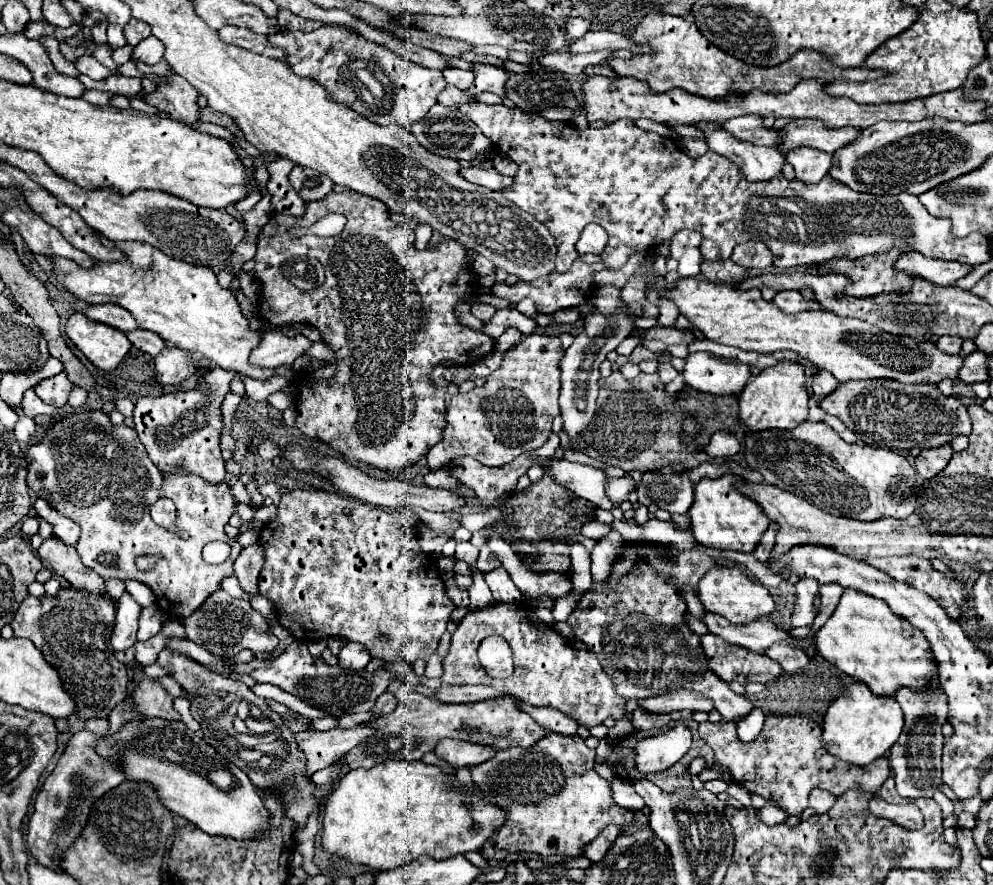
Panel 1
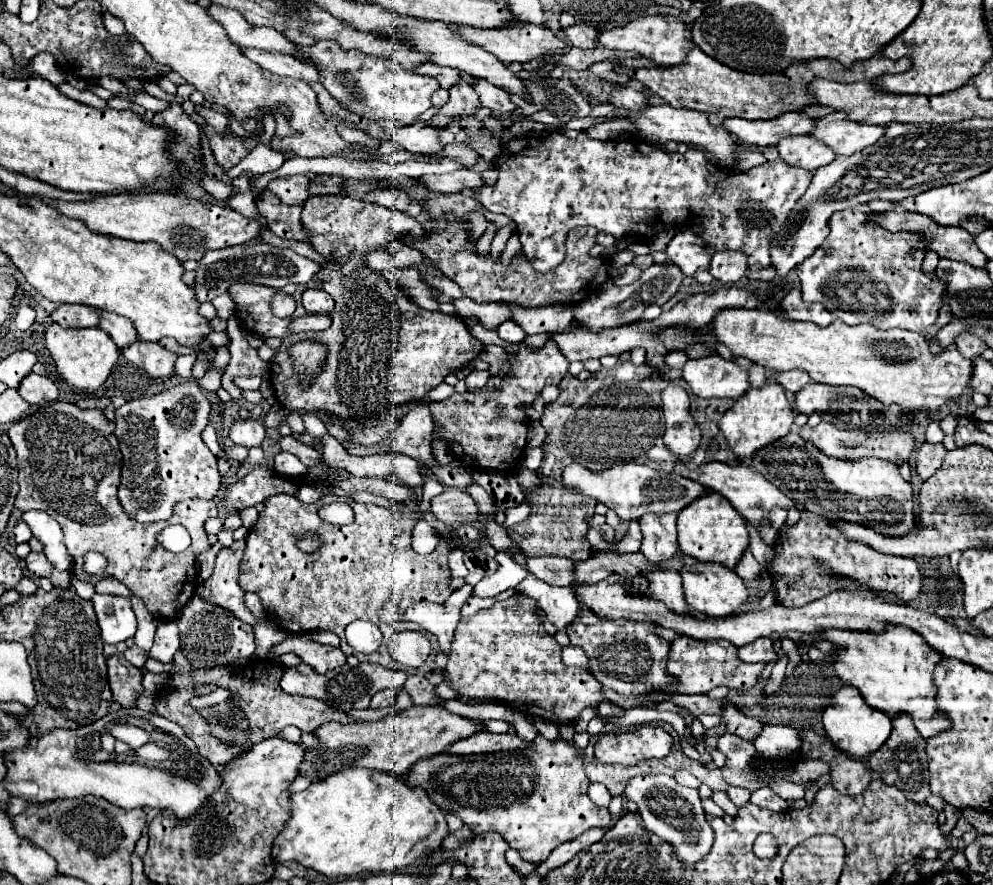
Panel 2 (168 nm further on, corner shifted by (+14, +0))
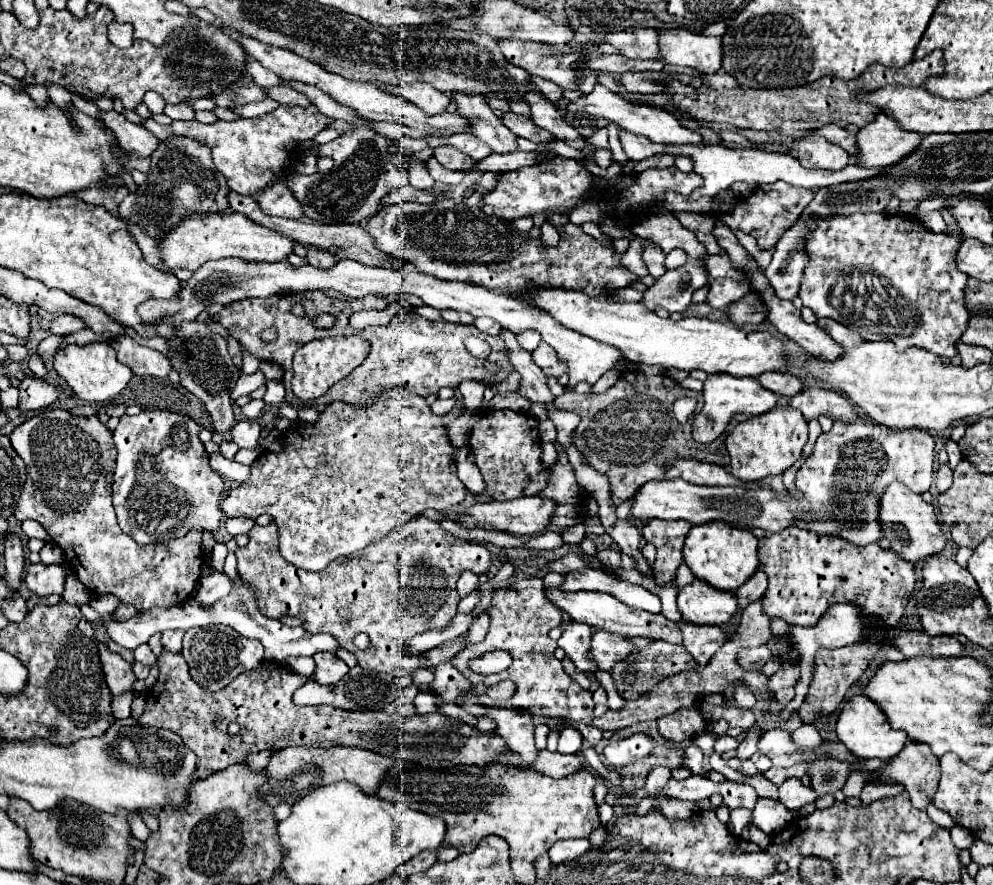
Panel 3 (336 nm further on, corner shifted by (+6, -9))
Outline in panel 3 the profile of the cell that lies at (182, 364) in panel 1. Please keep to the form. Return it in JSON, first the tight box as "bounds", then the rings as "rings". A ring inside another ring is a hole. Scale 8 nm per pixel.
{"bounds":[110,336,172,378],"rings":[[[128,336],[110,340],[110,346],[118,352],[120,362],[126,364],[138,376],[166,378],[172,372],[170,360],[166,356],[162,356],[158,350],[138,344],[136,340],[132,340]]]}

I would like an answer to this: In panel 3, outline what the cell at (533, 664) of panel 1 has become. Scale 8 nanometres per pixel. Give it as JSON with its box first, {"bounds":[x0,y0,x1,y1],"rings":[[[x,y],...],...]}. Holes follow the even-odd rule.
{"bounds":[452,578,594,724],"rings":[[[524,578],[512,584],[510,592],[496,590],[494,602],[486,612],[490,613],[490,630],[486,638],[478,644],[466,646],[460,654],[452,658],[452,664],[472,684],[482,682],[484,686],[494,686],[502,680],[512,680],[516,684],[514,710],[526,710],[532,716],[552,716],[552,718],[592,724],[592,710],[594,710],[592,692],[580,688],[580,684],[576,686],[576,682],[564,672],[562,662],[552,654],[556,642],[550,640],[548,632],[550,628],[559,626],[562,616],[558,608],[546,598],[544,582],[540,578]],[[490,650],[508,650],[512,656],[512,666],[500,674],[490,674],[490,676],[472,672],[468,662],[472,658],[480,658]]]}

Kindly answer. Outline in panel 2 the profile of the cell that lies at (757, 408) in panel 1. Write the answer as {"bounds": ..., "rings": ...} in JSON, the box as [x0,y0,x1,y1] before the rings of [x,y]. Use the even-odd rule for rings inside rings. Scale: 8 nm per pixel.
{"bounds":[718,381,794,459],"rings":[[[772,381],[766,387],[750,389],[746,397],[736,399],[734,407],[724,413],[718,427],[724,433],[728,447],[732,449],[736,459],[750,459],[758,449],[788,435],[792,423],[794,423],[794,411],[786,399],[786,391],[782,389],[782,385]]]}

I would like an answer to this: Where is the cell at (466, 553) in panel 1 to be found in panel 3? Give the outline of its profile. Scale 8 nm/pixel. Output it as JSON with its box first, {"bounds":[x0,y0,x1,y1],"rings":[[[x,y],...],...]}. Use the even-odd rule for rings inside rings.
{"bounds":[456,570,478,598],"rings":[[[464,570],[460,574],[460,580],[458,580],[458,588],[456,590],[458,590],[460,598],[464,598],[468,592],[476,590],[476,586],[478,586],[478,576],[474,572],[470,572],[470,570]]]}

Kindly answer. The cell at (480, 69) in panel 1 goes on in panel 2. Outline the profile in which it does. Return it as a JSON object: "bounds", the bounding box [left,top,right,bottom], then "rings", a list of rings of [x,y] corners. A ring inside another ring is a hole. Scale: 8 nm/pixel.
{"bounds":[474,81,516,115],"rings":[[[478,81],[474,91],[478,93],[482,107],[492,109],[496,115],[504,115],[504,113],[514,113],[516,111],[516,105],[510,101],[508,93],[498,89],[498,87],[494,87],[494,85],[490,85],[488,81]]]}

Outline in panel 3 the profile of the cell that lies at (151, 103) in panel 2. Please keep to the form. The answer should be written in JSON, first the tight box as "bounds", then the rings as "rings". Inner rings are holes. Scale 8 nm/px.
{"bounds":[164,104,194,120],"rings":[[[166,104],[164,114],[170,116],[172,120],[192,120],[194,118],[194,110],[188,104]]]}

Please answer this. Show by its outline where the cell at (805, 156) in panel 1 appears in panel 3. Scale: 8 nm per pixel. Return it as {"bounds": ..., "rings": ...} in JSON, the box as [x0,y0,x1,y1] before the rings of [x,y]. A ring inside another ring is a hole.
{"bounds":[796,136,850,170],"rings":[[[804,136],[798,142],[796,158],[804,168],[842,170],[850,164],[850,156],[846,154],[846,150],[830,144],[820,136]]]}

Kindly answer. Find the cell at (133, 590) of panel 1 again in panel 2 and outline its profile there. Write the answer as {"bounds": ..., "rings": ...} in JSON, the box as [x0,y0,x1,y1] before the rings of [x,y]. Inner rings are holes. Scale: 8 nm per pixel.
{"bounds":[94,579,130,597],"rings":[[[104,579],[102,583],[96,583],[94,585],[96,593],[108,593],[108,595],[122,595],[122,597],[130,597],[130,589],[126,589],[126,585],[122,585],[120,581],[114,581],[114,579]]]}

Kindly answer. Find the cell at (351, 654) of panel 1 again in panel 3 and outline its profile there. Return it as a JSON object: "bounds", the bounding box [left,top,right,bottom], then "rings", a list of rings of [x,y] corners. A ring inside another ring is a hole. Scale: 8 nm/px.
{"bounds":[314,654,348,684],"rings":[[[314,654],[316,660],[316,672],[314,680],[320,684],[336,684],[342,676],[348,674],[348,666],[336,658],[334,654]]]}

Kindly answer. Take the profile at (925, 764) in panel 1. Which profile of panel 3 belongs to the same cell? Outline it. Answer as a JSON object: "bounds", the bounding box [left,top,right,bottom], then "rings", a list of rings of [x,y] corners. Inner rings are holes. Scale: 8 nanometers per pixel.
{"bounds":[874,742,940,810],"rings":[[[908,742],[900,754],[890,758],[880,770],[874,772],[874,776],[902,784],[910,794],[912,806],[924,810],[936,794],[940,764],[930,746],[924,742]]]}

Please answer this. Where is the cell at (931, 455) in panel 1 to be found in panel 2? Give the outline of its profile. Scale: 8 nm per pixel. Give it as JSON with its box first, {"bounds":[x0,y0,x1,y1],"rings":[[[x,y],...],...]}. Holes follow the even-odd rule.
{"bounds":[916,443,946,481],"rings":[[[924,443],[916,455],[916,473],[922,481],[932,477],[938,467],[942,465],[942,457],[946,455],[946,449],[942,443]]]}

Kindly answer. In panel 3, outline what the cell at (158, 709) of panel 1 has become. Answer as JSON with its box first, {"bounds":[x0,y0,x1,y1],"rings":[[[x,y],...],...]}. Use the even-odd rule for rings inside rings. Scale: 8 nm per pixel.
{"bounds":[100,644,134,696],"rings":[[[104,644],[100,646],[100,660],[102,660],[102,668],[106,674],[106,684],[110,688],[110,692],[114,696],[126,694],[126,692],[134,692],[134,674],[132,674],[132,666],[120,656],[120,654],[112,654]]]}

